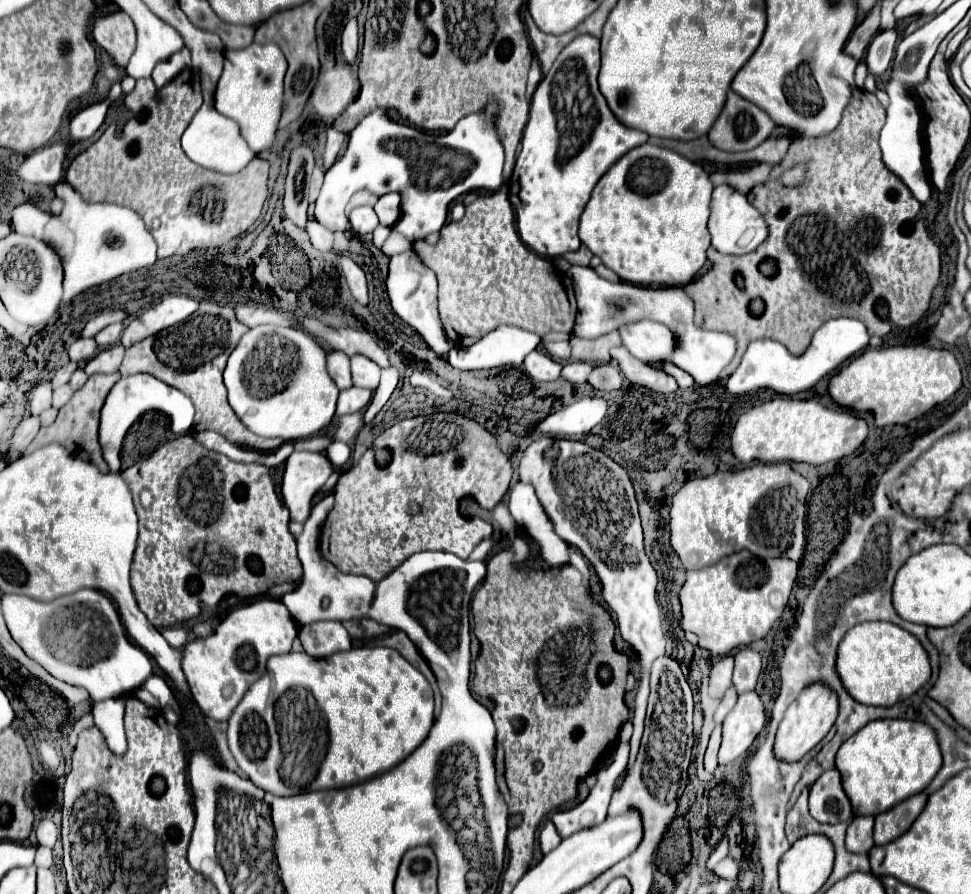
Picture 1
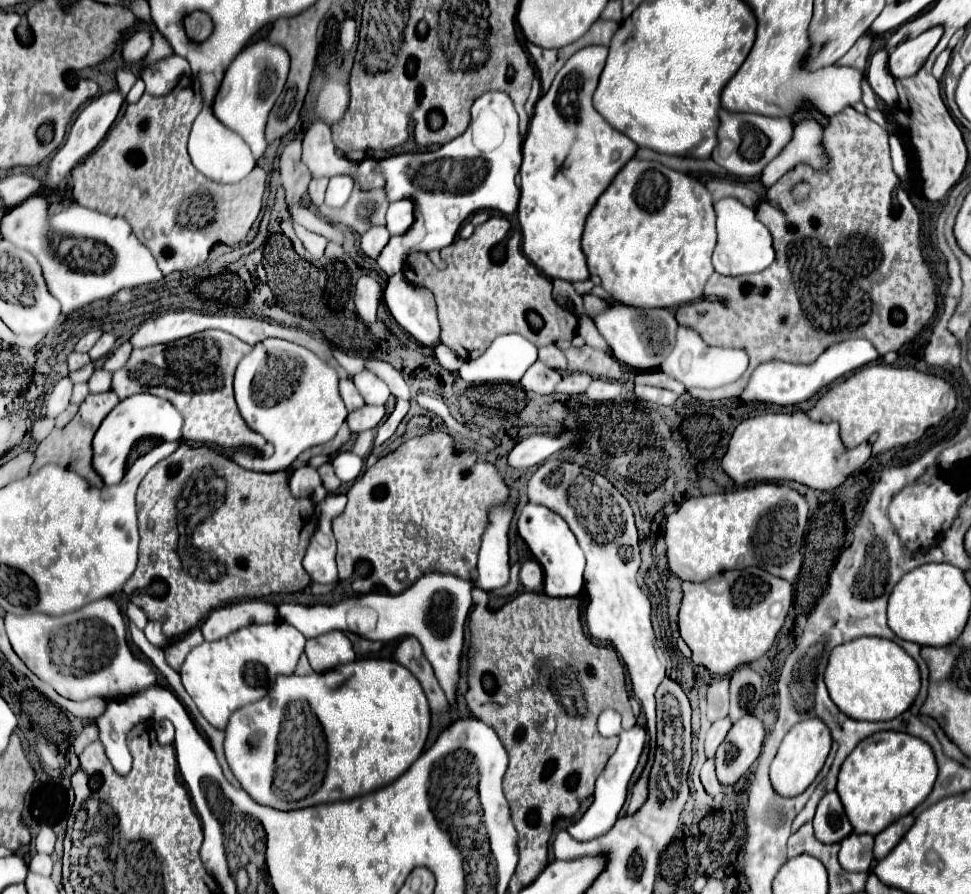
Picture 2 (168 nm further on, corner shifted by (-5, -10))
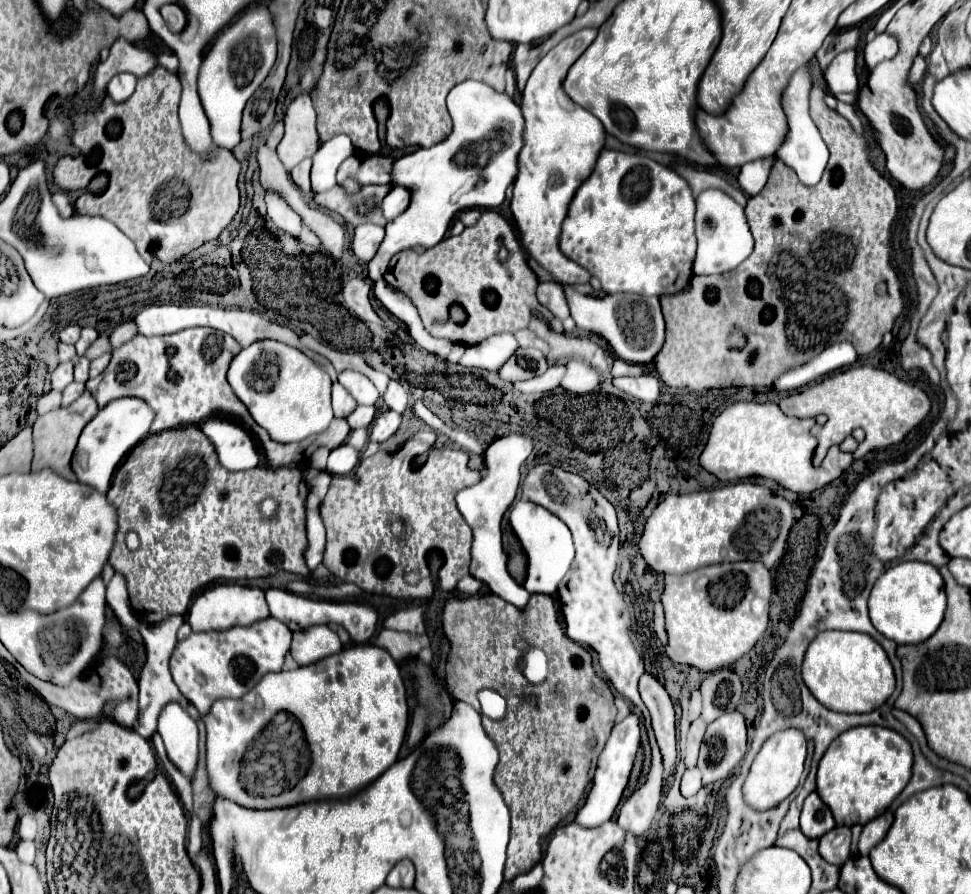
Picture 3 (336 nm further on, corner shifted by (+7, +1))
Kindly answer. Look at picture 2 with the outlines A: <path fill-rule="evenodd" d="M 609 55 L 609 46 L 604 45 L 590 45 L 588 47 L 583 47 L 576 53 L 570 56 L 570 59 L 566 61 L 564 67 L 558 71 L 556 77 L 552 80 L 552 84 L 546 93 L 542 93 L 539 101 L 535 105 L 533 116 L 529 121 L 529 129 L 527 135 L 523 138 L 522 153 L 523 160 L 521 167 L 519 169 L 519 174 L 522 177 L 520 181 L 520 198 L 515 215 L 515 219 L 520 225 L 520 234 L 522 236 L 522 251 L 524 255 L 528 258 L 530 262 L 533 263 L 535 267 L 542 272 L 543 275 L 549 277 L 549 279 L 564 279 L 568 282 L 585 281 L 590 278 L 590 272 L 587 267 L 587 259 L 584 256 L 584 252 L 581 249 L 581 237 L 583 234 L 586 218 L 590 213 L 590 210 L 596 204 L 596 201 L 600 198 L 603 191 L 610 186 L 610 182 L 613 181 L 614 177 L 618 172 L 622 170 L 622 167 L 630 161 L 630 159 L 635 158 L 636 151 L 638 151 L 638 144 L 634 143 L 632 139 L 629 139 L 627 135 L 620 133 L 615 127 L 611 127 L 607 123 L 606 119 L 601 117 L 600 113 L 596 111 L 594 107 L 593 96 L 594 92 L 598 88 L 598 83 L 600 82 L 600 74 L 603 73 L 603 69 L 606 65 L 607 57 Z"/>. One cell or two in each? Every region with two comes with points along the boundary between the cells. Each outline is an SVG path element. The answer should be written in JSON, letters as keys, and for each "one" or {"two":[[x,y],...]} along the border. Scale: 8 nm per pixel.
{"A":"one"}

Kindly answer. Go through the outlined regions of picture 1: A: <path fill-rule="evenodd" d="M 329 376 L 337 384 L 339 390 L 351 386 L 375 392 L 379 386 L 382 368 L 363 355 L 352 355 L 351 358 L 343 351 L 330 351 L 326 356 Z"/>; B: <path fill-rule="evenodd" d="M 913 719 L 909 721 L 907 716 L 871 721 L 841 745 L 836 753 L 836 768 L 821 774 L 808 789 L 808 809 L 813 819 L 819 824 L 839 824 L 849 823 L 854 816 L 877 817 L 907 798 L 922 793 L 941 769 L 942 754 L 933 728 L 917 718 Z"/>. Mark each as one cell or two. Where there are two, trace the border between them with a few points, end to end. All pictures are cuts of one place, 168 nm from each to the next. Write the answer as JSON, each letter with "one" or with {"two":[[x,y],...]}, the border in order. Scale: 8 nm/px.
{"A":{"two":[[350,358],[349,368],[353,385]]},"B":{"two":[[836,768],[840,774],[842,789],[850,802],[853,816]]}}

